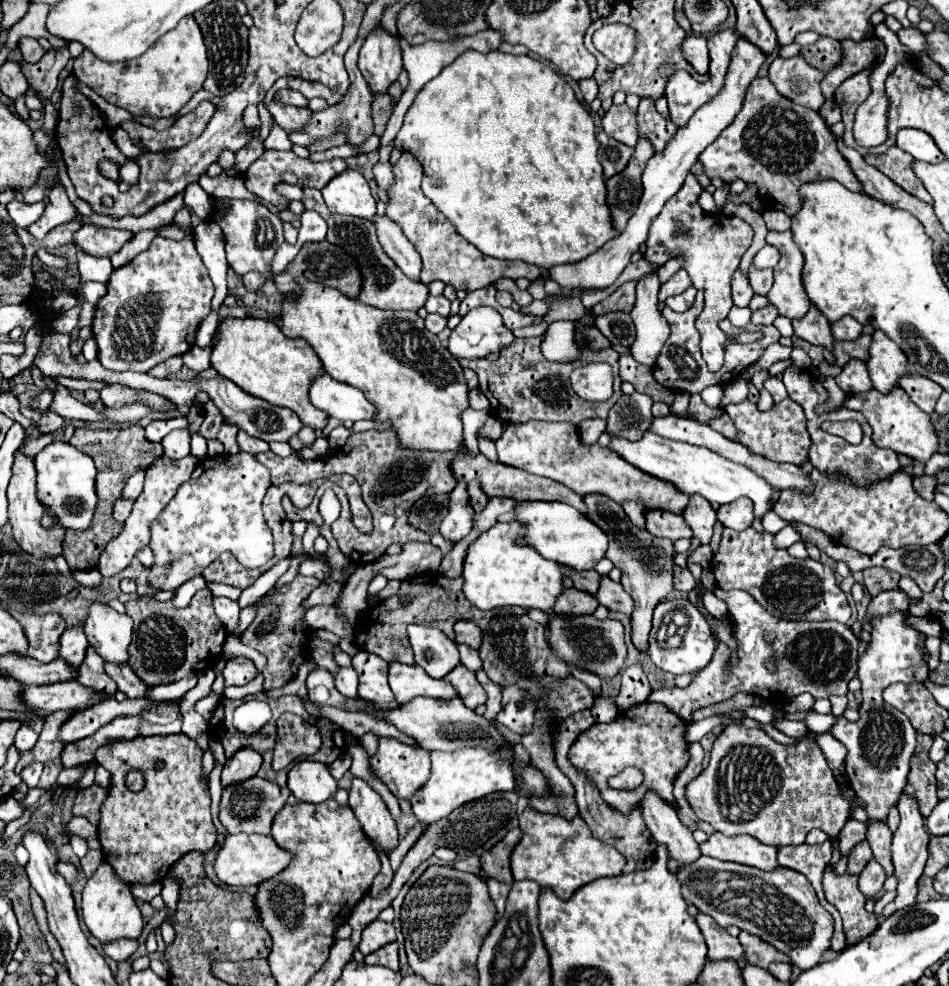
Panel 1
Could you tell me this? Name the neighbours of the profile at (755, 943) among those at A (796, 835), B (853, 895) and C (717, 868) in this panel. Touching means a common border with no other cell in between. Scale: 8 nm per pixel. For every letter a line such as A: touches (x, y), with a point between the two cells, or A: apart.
A: apart
B: apart
C: touches (768, 943)

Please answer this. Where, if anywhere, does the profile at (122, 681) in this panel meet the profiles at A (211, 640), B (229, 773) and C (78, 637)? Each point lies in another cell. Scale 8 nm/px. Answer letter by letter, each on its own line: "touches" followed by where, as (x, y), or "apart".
A: touches (137, 675)
B: apart
C: apart

